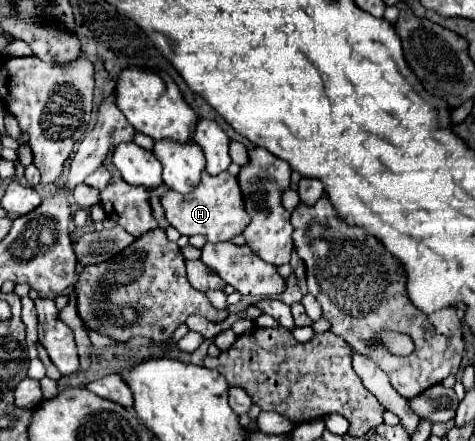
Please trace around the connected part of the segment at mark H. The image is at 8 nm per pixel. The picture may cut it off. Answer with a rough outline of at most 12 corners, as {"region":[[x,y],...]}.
{"region":[[204,171],[160,203],[180,235],[230,241],[248,225],[240,185]]}

